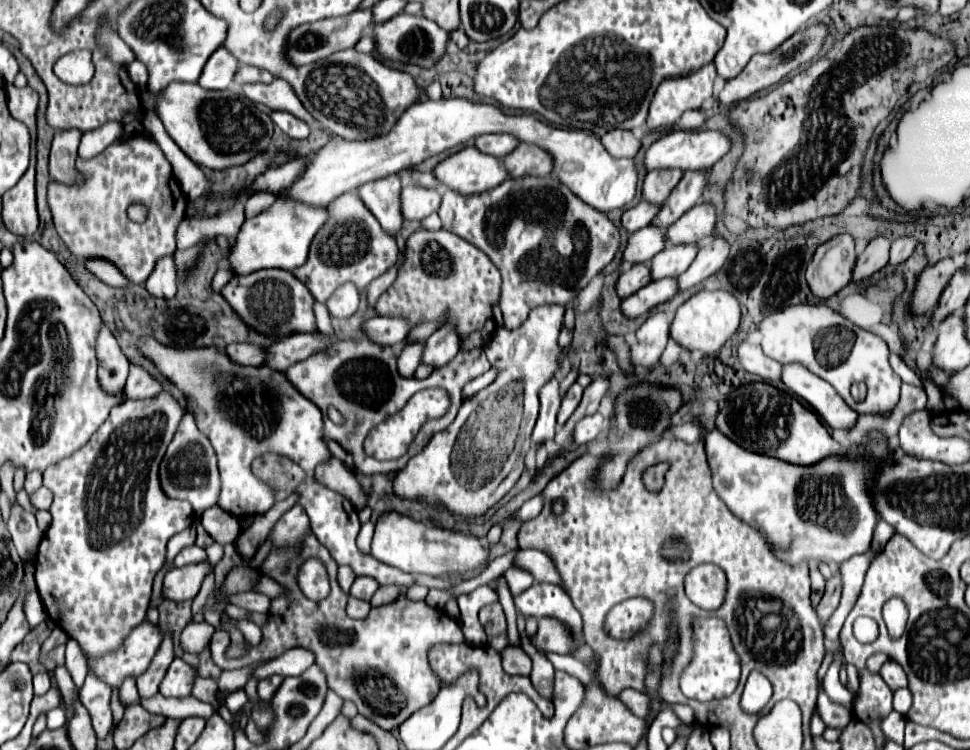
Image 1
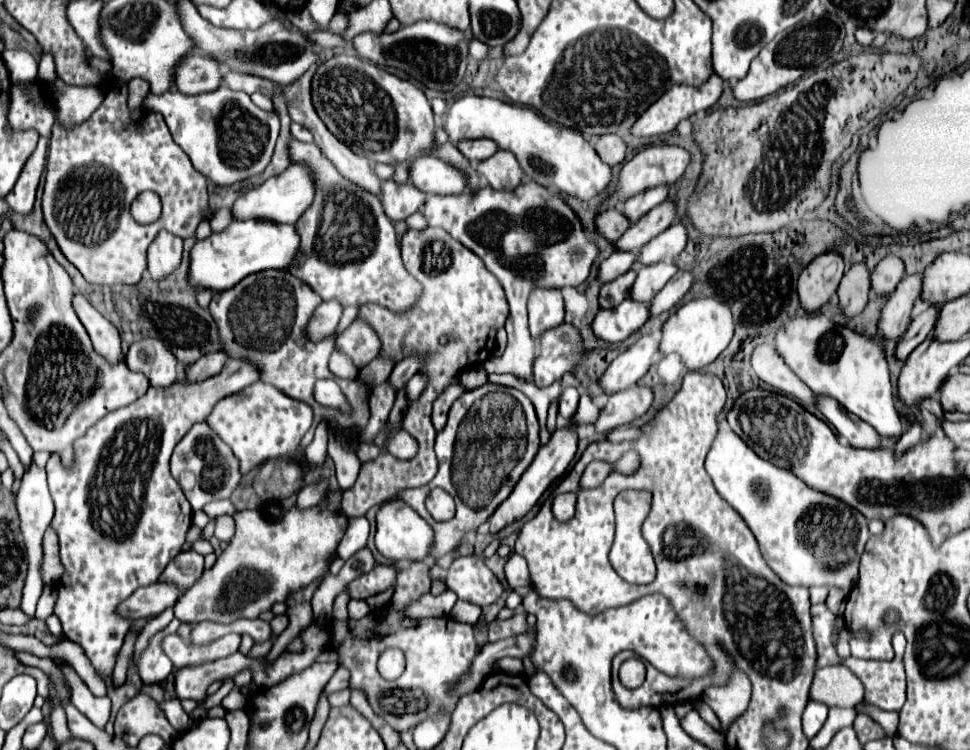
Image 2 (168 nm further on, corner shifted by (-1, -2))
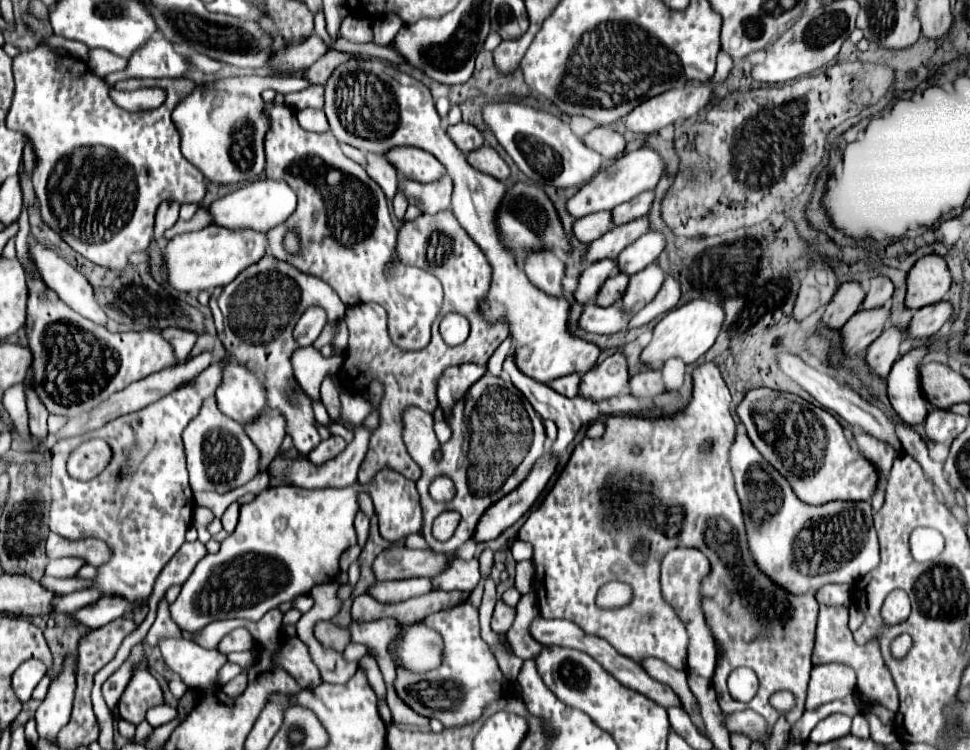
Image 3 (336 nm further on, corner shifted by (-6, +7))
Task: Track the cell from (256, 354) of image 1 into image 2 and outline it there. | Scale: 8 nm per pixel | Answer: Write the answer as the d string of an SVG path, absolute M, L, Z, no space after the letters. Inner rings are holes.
M211 352L209 356L203 356L197 364L191 364L187 368L187 380L207 380L211 376L217 376L223 370L225 360L225 352Z

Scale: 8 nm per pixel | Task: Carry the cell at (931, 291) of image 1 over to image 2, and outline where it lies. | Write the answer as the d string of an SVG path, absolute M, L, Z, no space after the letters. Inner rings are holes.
M913 274L901 280L897 290L889 296L887 304L881 310L879 330L885 338L897 338L911 324L911 310L915 302L921 300L923 292L923 274Z

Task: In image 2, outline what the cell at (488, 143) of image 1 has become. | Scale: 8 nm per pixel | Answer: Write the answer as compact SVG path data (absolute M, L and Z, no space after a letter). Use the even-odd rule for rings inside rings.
M463 140L461 144L457 144L457 148L471 162L487 160L489 156L493 156L499 150L493 140Z

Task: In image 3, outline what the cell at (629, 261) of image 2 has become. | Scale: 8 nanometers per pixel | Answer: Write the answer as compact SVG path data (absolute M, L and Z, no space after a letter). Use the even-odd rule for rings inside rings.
M602 259L598 263L592 263L588 265L580 279L578 279L578 287L574 291L574 299L580 303L580 305L586 305L588 301L592 301L596 297L596 293L600 291L602 283L612 277L616 273L616 261L612 259Z

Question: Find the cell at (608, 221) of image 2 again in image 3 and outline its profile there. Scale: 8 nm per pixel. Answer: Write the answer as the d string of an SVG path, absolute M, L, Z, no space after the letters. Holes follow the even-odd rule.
M598 211L594 215L586 215L576 219L572 225L572 233L580 243L592 243L602 237L610 229L610 211Z

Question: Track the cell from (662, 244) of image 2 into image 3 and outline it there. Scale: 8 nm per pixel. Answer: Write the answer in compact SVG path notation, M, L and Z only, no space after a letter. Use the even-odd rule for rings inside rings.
M652 231L644 233L618 255L616 259L618 271L628 277L642 271L644 267L652 265L658 259L658 255L664 251L664 245L666 241L660 233L652 233Z

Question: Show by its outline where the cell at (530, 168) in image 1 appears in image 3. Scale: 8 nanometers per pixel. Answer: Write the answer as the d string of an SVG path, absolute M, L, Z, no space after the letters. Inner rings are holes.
M482 145L480 149L476 151L470 151L466 155L466 161L468 165L472 165L474 169L486 173L486 175L492 175L494 179L498 181L506 181L510 177L510 169L508 165L504 163L504 159L490 147L490 145Z

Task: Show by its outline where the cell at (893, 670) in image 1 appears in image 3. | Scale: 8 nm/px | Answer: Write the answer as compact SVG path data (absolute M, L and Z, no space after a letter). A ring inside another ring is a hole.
M820 607L818 629L816 629L816 647L812 653L812 663L844 663L856 673L856 693L864 699L870 699L890 711L898 711L898 691L894 687L892 675L884 665L880 647L860 647L856 645L852 631L848 629L848 609L846 607Z

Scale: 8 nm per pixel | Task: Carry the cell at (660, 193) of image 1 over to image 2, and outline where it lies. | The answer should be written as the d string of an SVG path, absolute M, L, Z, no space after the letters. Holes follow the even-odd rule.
M661 184L655 188L649 188L645 192L639 192L635 196L631 196L625 204L623 204L623 212L625 216L629 216L631 222L639 220L641 216L645 216L651 208L655 208L657 204L661 204L669 194L669 186Z

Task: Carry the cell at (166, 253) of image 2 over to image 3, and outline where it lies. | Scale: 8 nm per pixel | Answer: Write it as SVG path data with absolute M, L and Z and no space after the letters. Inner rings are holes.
M162 201L162 205L156 211L156 225L154 225L154 239L162 239L164 231L170 229L178 221L178 209L180 205L176 201Z

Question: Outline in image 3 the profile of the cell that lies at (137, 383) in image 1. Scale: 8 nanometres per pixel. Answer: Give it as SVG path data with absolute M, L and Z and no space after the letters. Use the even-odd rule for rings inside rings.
M168 327L162 331L164 339L168 339L174 347L174 353L178 355L180 361L186 361L188 355L190 355L190 349L194 347L196 339L198 339L198 333L194 331L188 331L188 329L180 329L180 327Z

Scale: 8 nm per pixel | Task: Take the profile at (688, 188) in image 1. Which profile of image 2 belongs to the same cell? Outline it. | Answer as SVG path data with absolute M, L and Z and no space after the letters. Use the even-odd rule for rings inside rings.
M665 200L653 210L649 210L641 220L631 224L631 228L621 236L621 240L615 242L617 250L629 250L637 252L641 250L651 238L655 238L659 232L667 230L677 216L677 204L673 200Z

